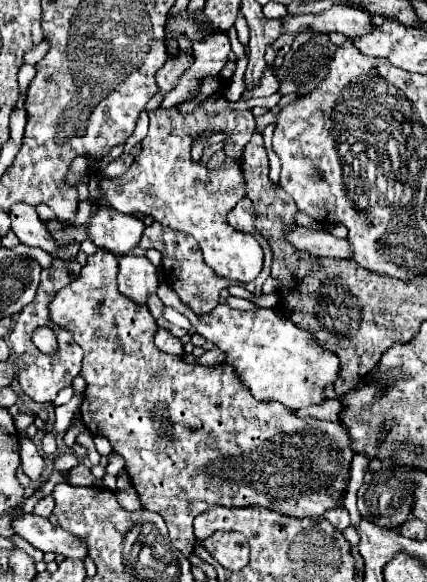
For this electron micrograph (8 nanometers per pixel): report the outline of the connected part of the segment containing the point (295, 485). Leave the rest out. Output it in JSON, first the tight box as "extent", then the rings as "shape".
{"extent":[50,249,352,557],"shape":[[[100,249],[96,255],[88,257],[88,263],[82,267],[80,277],[64,287],[52,301],[50,305],[50,319],[68,329],[74,335],[74,341],[82,347],[84,351],[84,361],[82,361],[82,377],[86,381],[86,391],[84,391],[84,401],[80,407],[80,415],[82,421],[86,425],[86,429],[92,435],[102,435],[112,443],[112,449],[116,453],[120,453],[126,459],[126,473],[132,479],[134,489],[140,495],[140,501],[146,509],[156,511],[164,517],[168,531],[170,531],[170,541],[172,545],[184,553],[186,557],[194,551],[196,545],[196,537],[192,531],[192,521],[194,517],[202,515],[204,511],[208,511],[214,505],[224,505],[224,507],[252,507],[252,505],[260,505],[260,507],[268,507],[274,509],[278,513],[290,515],[290,517],[322,517],[328,509],[336,509],[340,507],[344,495],[346,495],[346,487],[350,481],[350,463],[352,463],[352,445],[348,445],[348,429],[344,429],[344,425],[340,423],[330,423],[330,421],[318,421],[318,419],[300,419],[296,417],[294,409],[288,409],[286,405],[280,405],[278,401],[256,401],[252,397],[252,393],[248,393],[248,389],[244,389],[244,385],[240,385],[240,377],[236,377],[236,373],[232,373],[232,365],[222,363],[222,365],[200,365],[200,363],[186,363],[182,357],[172,357],[162,353],[156,345],[154,345],[154,335],[158,331],[158,325],[154,321],[154,317],[148,313],[146,305],[132,305],[132,301],[128,301],[128,297],[124,297],[118,287],[116,287],[116,275],[118,275],[118,259]]]}

